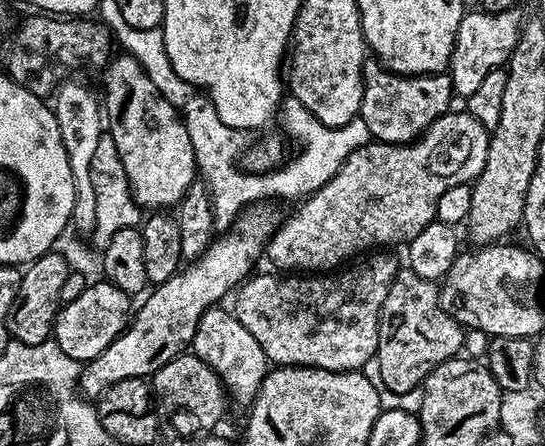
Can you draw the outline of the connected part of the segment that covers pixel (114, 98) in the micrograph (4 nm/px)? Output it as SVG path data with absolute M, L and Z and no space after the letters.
M124 52L118 55L103 70L107 134L115 140L115 148L119 148L119 160L123 160L137 205L149 212L161 212L176 207L198 177L191 136L187 136L187 128L177 110L151 84L151 76L143 72L139 60Z

